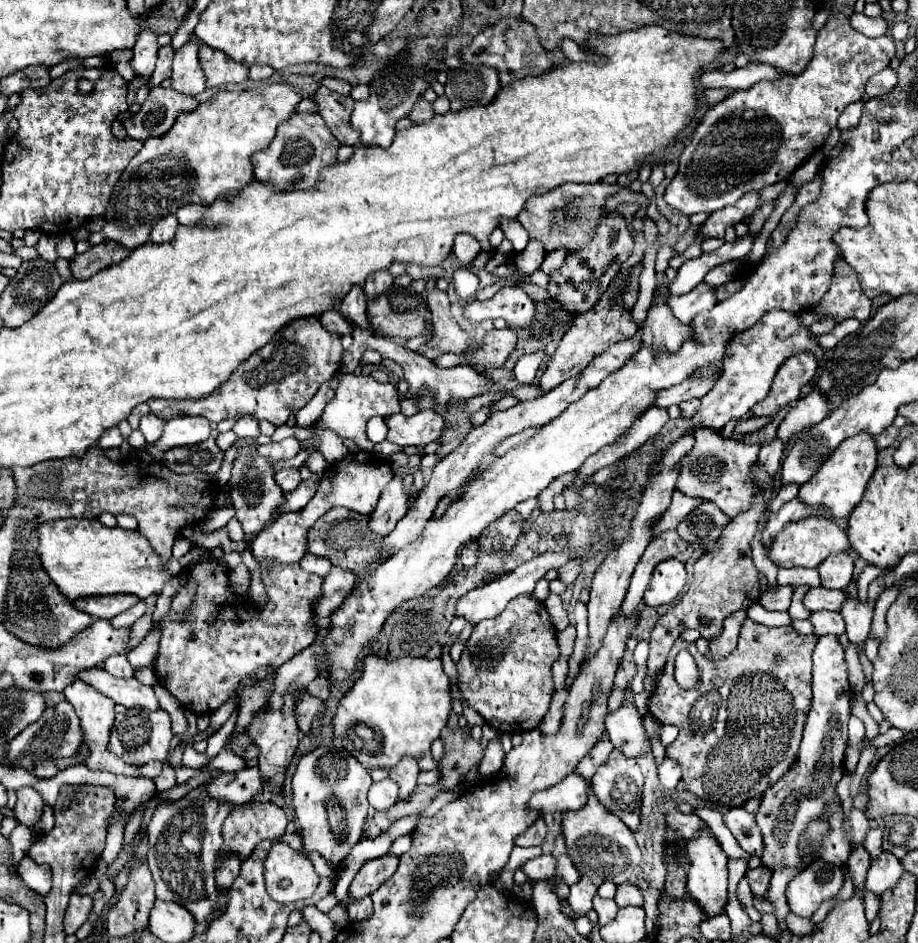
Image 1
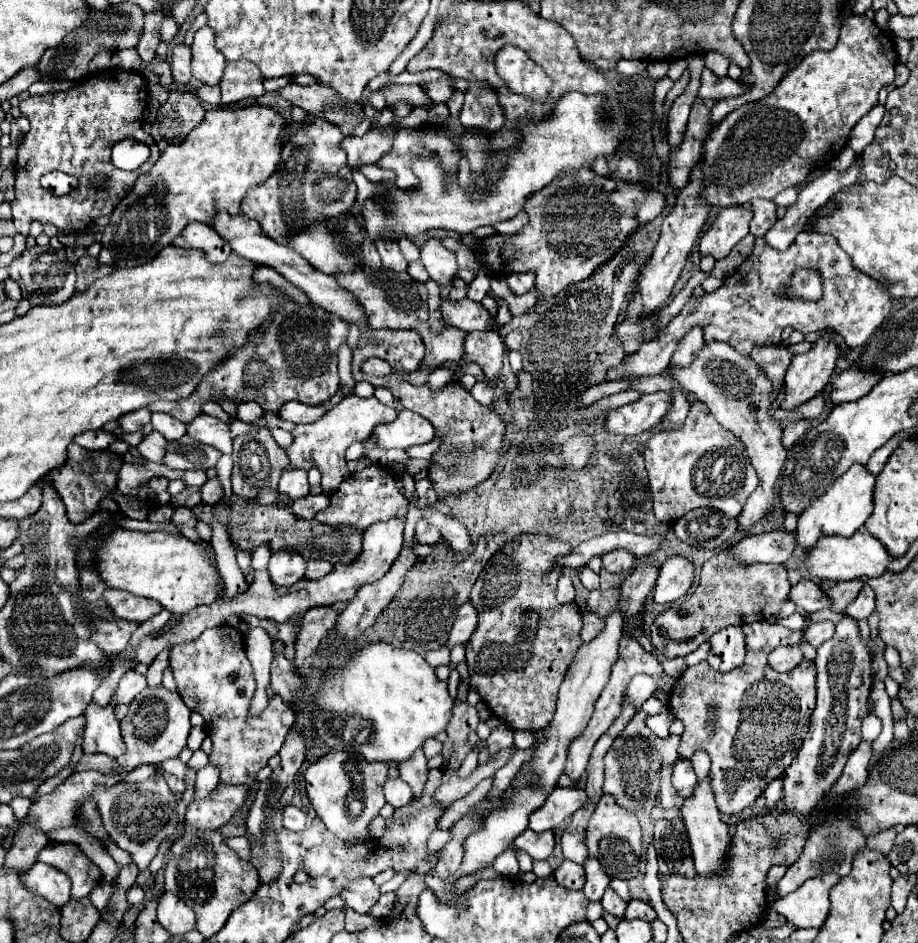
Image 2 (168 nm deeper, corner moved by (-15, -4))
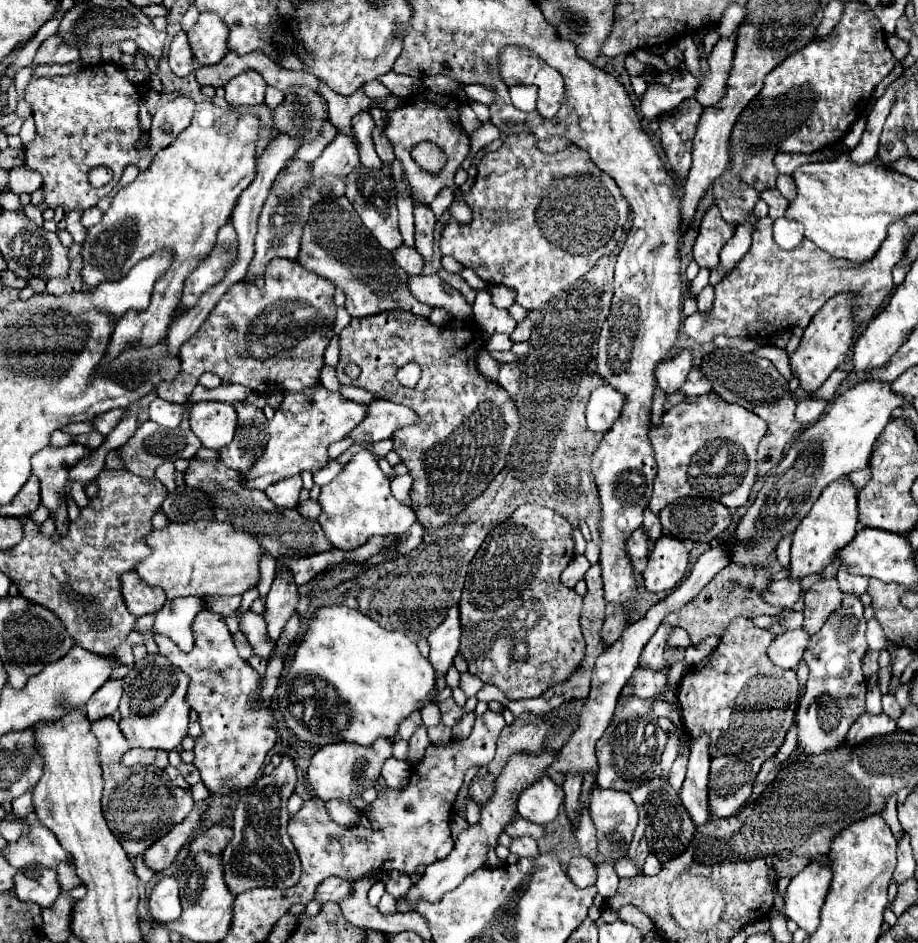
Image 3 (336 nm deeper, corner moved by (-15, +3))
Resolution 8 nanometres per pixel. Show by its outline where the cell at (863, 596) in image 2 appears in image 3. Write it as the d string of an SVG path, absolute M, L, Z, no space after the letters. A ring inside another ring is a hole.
M842 566L838 568L836 580L838 580L838 586L840 586L842 592L852 592L856 596L864 594L866 588L868 588L868 578L866 576L854 576L846 568L842 568Z

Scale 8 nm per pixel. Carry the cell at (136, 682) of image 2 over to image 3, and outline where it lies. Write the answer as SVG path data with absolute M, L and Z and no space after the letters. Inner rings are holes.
M108 680L102 688L98 688L92 698L86 704L86 714L90 722L96 722L100 718L110 716L114 710L118 710L118 702L122 696L122 680Z

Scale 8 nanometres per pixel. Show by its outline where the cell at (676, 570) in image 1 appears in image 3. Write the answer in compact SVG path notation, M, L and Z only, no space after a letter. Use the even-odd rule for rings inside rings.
M660 536L648 554L648 564L642 572L644 586L650 592L668 592L678 586L688 566L688 550L678 538Z

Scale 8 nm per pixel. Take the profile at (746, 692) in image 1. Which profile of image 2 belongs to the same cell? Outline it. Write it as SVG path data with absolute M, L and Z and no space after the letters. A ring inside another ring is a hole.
M756 621L742 625L746 635L746 661L736 667L732 673L718 673L708 667L706 661L688 667L682 677L676 681L668 709L670 713L684 723L682 741L678 747L680 755L694 755L696 751L706 751L712 759L710 769L710 785L716 797L716 805L722 813L740 813L750 807L764 789L778 777L782 777L784 769L792 763L804 735L808 733L808 721L816 705L816 663L802 659L798 671L778 673L768 667L768 655L782 645L798 643L802 631L792 631L782 625L770 625L768 621Z

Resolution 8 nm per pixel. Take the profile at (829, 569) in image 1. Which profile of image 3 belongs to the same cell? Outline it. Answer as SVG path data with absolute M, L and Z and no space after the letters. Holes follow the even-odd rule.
M834 578L818 580L806 594L804 594L804 622L802 628L814 636L826 622L832 610L840 608L842 592Z

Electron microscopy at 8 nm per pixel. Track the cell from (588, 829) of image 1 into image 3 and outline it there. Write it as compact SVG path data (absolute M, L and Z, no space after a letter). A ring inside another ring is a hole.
M596 788L592 792L590 800L590 814L596 824L596 838L598 838L598 852L604 860L620 860L628 856L628 846L632 842L634 828L638 826L638 808L632 802L628 792L616 792L616 790L602 790Z

